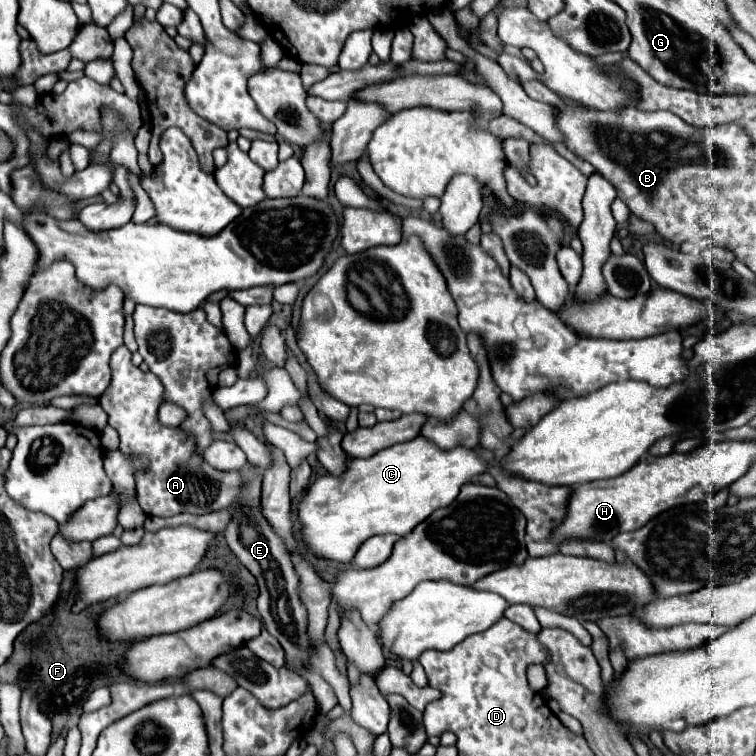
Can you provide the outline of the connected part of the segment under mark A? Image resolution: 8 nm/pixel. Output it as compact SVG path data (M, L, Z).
M122 345L114 351L110 359L112 383L108 391L100 397L102 409L108 413L108 425L114 427L120 435L122 453L140 453L148 457L148 471L140 471L136 477L138 503L142 511L150 517L172 517L178 513L196 513L204 515L210 511L220 511L230 507L244 477L240 471L220 473L214 471L196 451L194 439L180 431L178 427L166 427L158 423L158 407L162 405L162 383L152 373L142 373L130 361L132 353Z

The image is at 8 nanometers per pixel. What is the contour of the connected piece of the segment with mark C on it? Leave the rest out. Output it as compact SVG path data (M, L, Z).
M420 435L412 441L382 449L368 459L350 459L348 469L342 477L332 477L326 473L310 485L310 491L306 491L306 499L302 499L298 509L298 521L302 525L304 543L312 553L324 559L348 563L352 561L358 547L366 539L382 533L396 533L400 537L408 535L418 523L430 517L436 509L450 505L458 497L462 485L472 483L478 475L486 471L488 463L480 457L476 449L454 447L450 451L444 451Z

